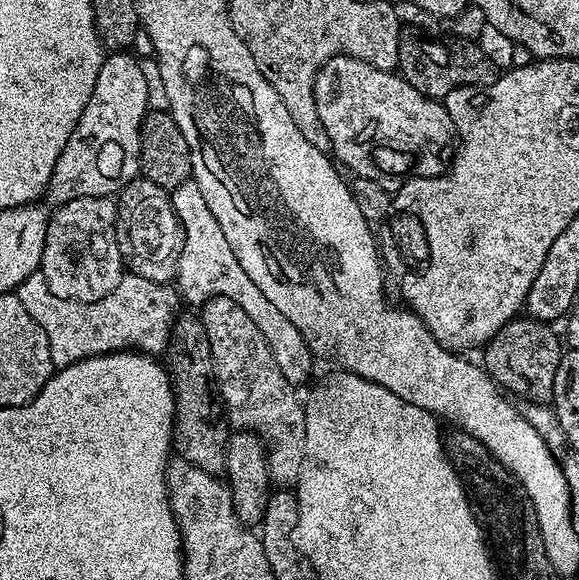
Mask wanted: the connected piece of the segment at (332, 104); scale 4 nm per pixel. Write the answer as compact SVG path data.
M353 56L333 57L321 66L320 73L316 76L316 81L314 82L314 102L318 106L318 118L322 122L322 126L328 135L331 155L335 157L341 165L344 163L345 166L352 171L352 174L361 176L362 178L370 178L374 182L378 182L387 192L395 193L400 185L409 179L410 173L413 177L443 176L444 173L448 171L454 159L454 145L457 143L458 137L456 135L456 128L452 125L450 114L444 108L443 103L441 103L439 99L424 96L418 90L414 90L414 86L410 86L404 81L404 77L395 71L384 72L382 69L375 68L374 65L368 64L364 60L359 60Z

